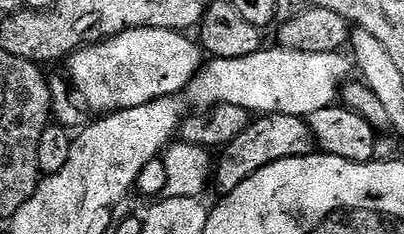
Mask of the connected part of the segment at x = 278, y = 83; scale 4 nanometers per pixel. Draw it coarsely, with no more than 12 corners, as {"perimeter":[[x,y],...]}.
{"perimeter":[[278,45],[211,59],[187,86],[199,109],[228,103],[306,117],[353,71],[337,51]]}

